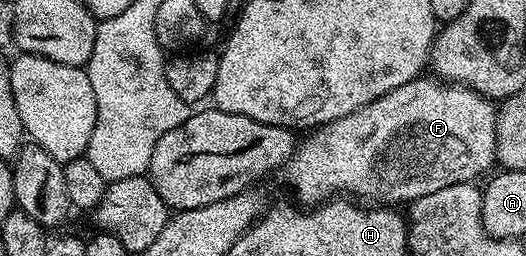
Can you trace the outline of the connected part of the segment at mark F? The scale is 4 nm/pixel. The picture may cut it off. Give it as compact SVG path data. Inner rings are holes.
M426 79L404 82L376 102L313 129L310 137L295 147L284 173L303 205L317 206L335 194L345 194L350 198L367 196L367 201L382 206L398 206L401 200L413 202L444 190L444 186L477 181L477 176L485 177L489 168L495 167L495 101L464 84Z

